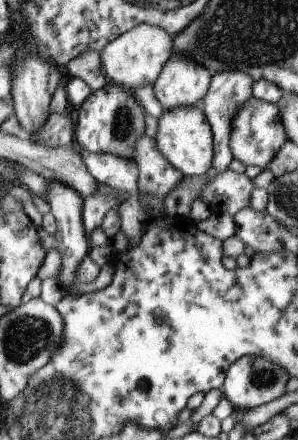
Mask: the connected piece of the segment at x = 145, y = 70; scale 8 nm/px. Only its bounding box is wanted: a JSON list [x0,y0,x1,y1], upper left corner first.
[100,23,173,94]

